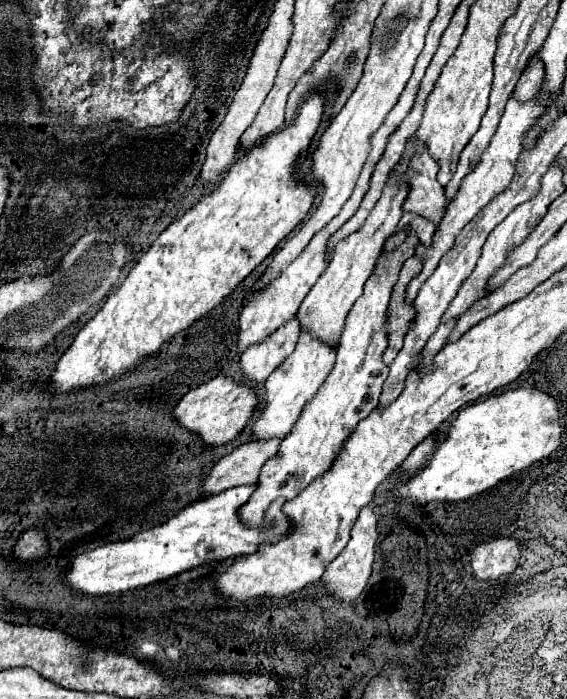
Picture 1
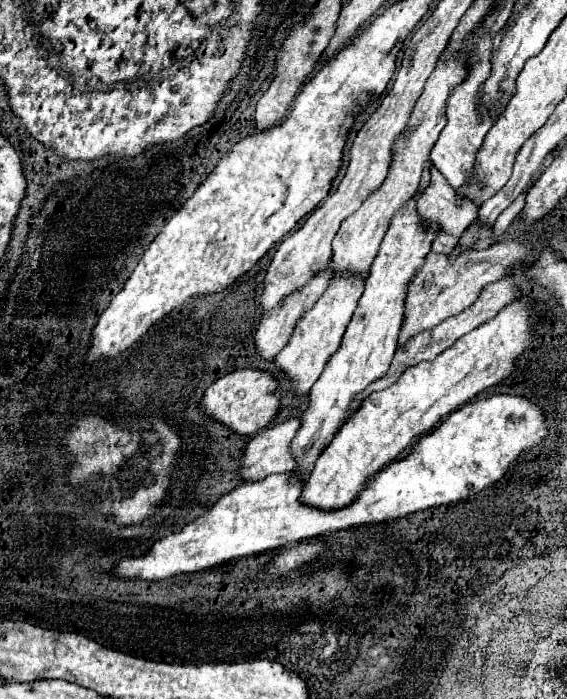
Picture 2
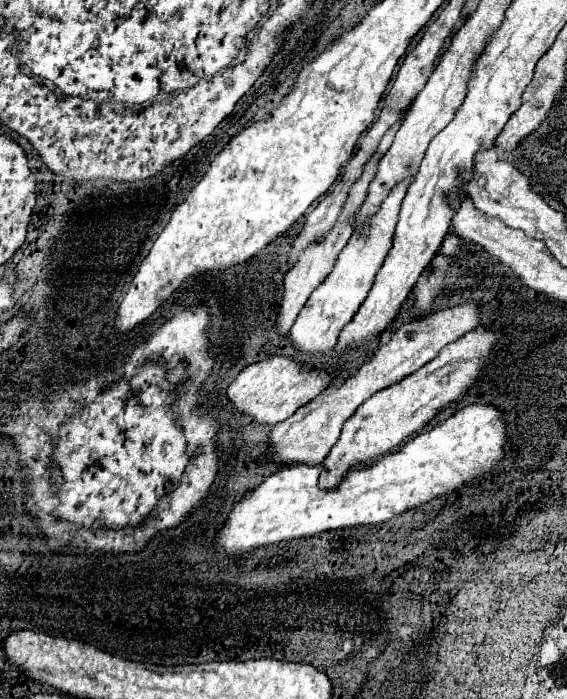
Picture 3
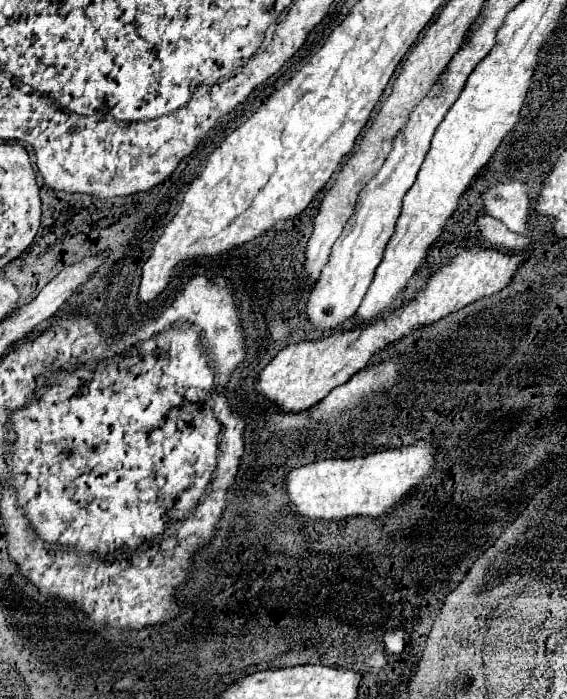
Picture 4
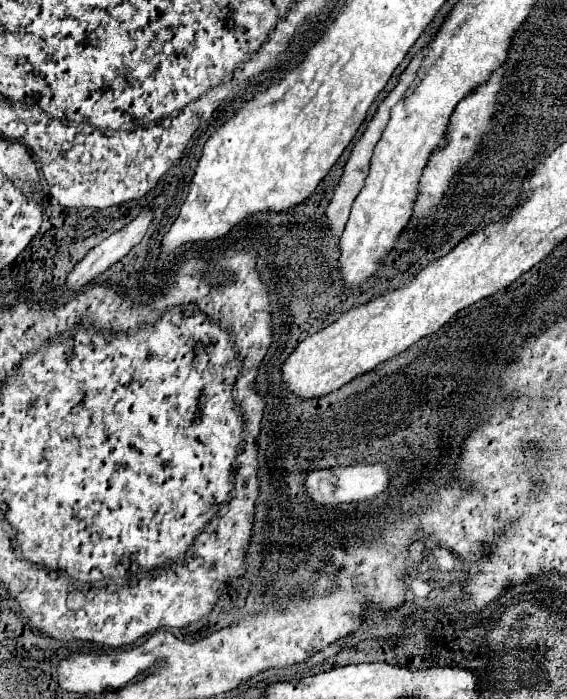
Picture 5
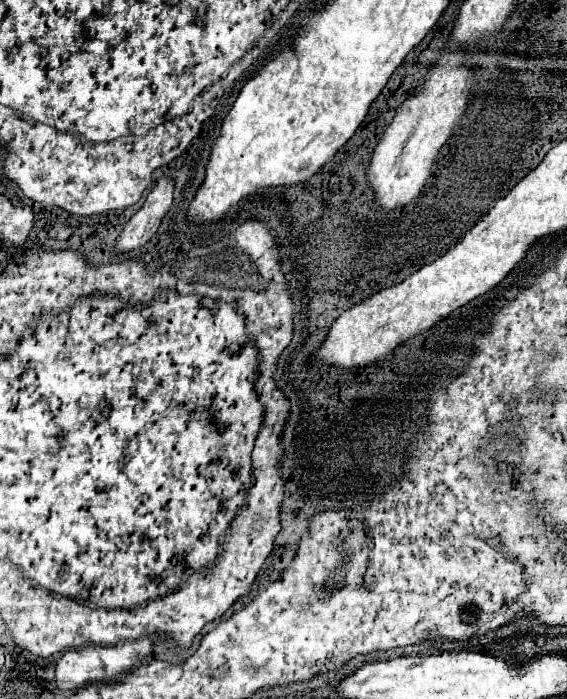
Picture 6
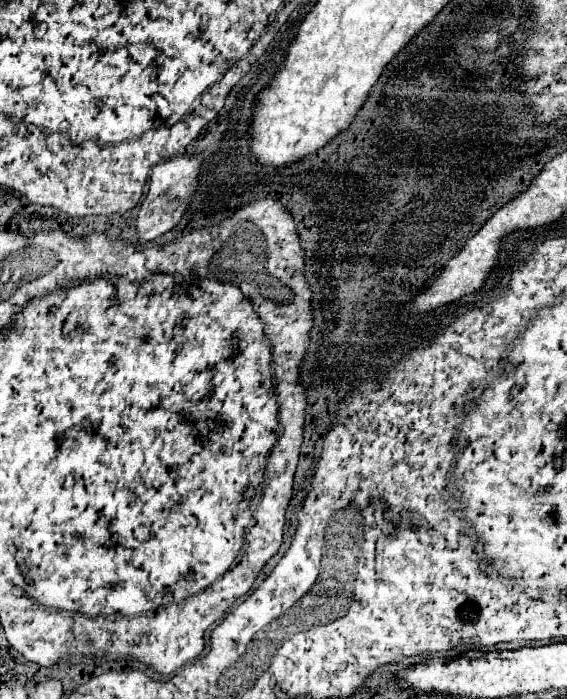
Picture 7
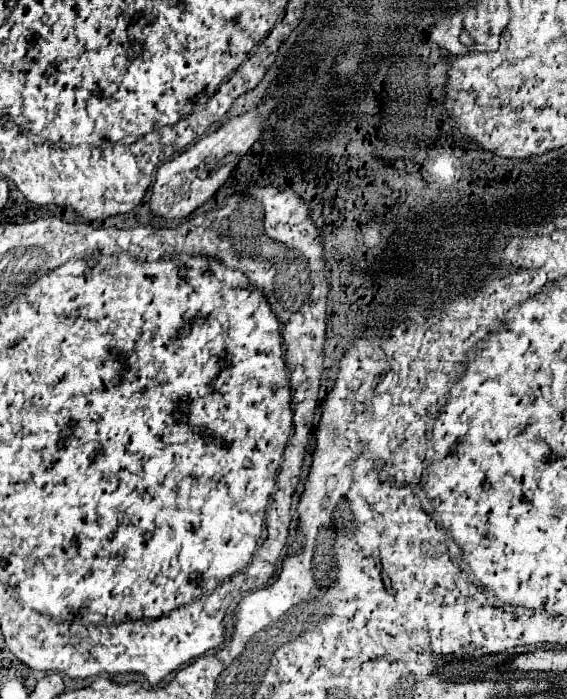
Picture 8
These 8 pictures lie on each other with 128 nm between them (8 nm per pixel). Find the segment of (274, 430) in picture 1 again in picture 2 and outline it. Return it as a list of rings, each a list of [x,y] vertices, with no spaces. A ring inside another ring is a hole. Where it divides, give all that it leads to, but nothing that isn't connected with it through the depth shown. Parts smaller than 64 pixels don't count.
[[[336,280],[336,284],[330,284],[328,290],[316,300],[314,308],[298,320],[288,344],[282,348],[282,352],[274,360],[276,366],[288,374],[292,382],[292,392],[304,396],[322,374],[328,362],[328,356],[332,356],[336,348],[340,348],[344,328],[352,318],[360,292],[364,292],[364,284],[352,284],[352,280]]]

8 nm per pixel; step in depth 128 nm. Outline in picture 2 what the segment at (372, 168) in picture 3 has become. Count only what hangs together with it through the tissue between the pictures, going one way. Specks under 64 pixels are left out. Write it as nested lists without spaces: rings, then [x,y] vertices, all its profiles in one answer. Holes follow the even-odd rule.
[[[328,268],[316,272],[316,276],[300,288],[300,292],[292,292],[276,312],[268,312],[262,318],[260,328],[256,332],[256,352],[264,360],[274,360],[276,354],[286,346],[296,322],[316,304],[320,292],[328,288]]]

